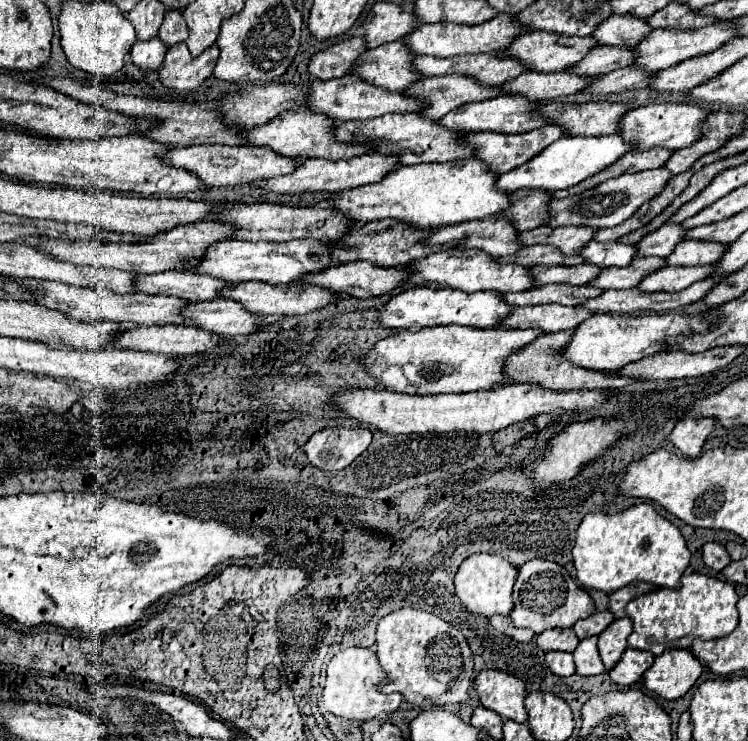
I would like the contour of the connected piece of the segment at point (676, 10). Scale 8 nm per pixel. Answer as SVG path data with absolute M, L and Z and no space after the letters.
M671 2L667 8L655 12L655 16L647 18L647 24L651 28L675 28L675 30L697 30L703 26L713 24L715 16L699 16L697 12L689 10L685 4Z

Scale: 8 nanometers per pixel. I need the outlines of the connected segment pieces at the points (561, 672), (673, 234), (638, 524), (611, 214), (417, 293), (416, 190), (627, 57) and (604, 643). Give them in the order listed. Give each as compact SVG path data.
M547 652L545 660L547 660L547 666L551 668L551 672L557 674L557 676L571 676L571 674L575 674L573 654L569 654L569 652Z
M663 224L659 230L649 232L647 236L643 236L643 240L635 244L637 256L669 256L673 248L683 240L685 232L687 230L681 228L681 224Z
M651 504L629 506L615 514L587 514L577 528L573 548L577 582L583 588L595 588L607 594L637 580L663 588L679 588L679 578L689 566L689 558L691 554L677 526L659 516Z
M665 168L657 170L643 170L639 174L623 174L617 178L611 178L591 190L585 190L585 194L577 194L563 200L551 200L549 202L549 220L545 222L551 228L567 226L567 224L591 224L591 228L605 228L605 226L617 226L625 222L629 216L633 216L639 210L639 204L647 202L649 198L657 196L667 180L673 174Z
M409 288L397 296L391 296L389 302L379 310L379 322L391 330L439 326L439 324L463 324L475 328L495 328L503 316L511 312L509 304L503 304L499 292L461 292L461 290L433 290L433 288Z
M453 160L443 164L415 164L397 166L383 180L365 184L363 188L351 188L347 192L335 192L329 196L329 206L339 208L343 216L351 216L355 224L373 220L403 220L413 228L435 230L447 224L459 224L467 220L481 220L495 216L509 206L509 194L495 190L495 174L489 172L479 160Z
M595 46L587 52L587 56L567 68L571 74L575 76L599 76L599 74L607 74L613 72L617 68L625 68L631 64L633 54L627 48L617 48L617 46Z
M623 616L623 618L615 620L613 624L609 624L599 634L599 654L601 654L601 660L607 670L611 670L619 662L621 654L625 652L627 636L631 634L631 624L633 624L631 618Z

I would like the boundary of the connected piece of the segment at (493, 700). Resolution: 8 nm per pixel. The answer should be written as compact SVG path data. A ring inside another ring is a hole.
M483 670L475 678L475 690L481 700L481 706L501 714L505 720L527 720L527 710L523 706L527 690L523 680L499 670Z

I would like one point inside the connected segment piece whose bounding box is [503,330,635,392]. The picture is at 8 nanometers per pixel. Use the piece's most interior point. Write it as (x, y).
(537, 363)

